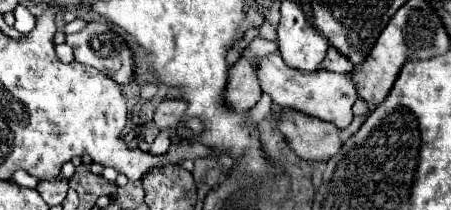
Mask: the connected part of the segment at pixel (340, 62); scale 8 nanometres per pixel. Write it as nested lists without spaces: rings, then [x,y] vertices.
[[[330,47],[328,55],[324,57],[324,61],[320,65],[320,69],[324,69],[324,71],[336,71],[336,73],[352,73],[354,67],[352,67],[352,63],[344,55],[340,55],[334,47]]]

